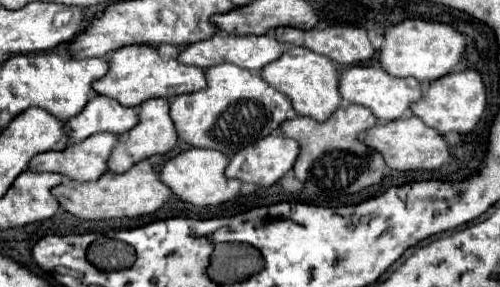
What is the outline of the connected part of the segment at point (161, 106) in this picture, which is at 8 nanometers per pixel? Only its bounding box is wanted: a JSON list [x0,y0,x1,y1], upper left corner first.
[108,98,178,174]

